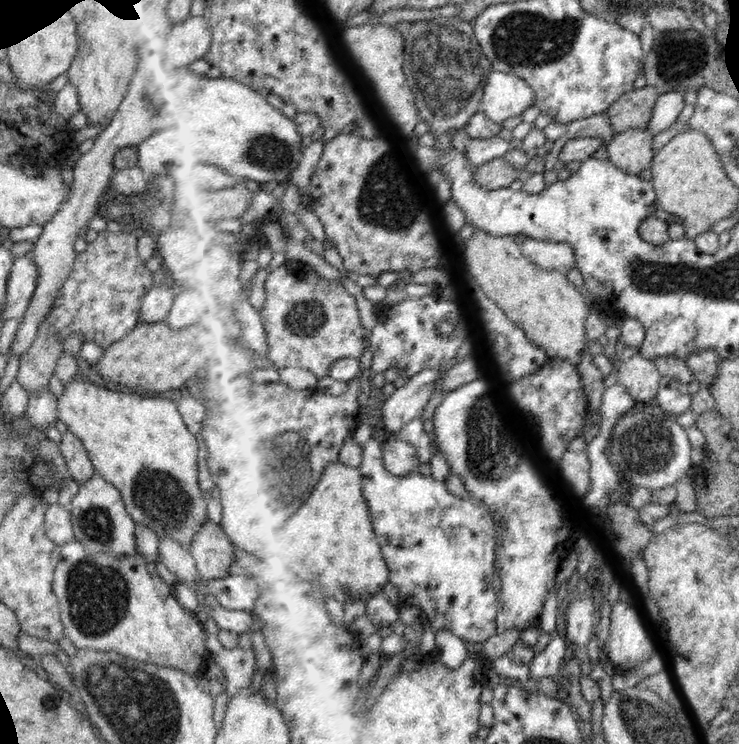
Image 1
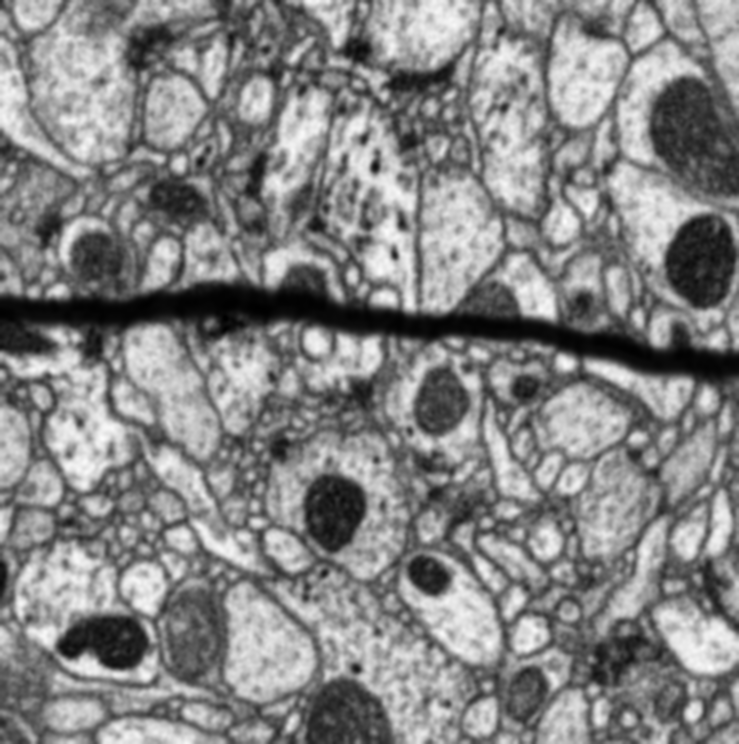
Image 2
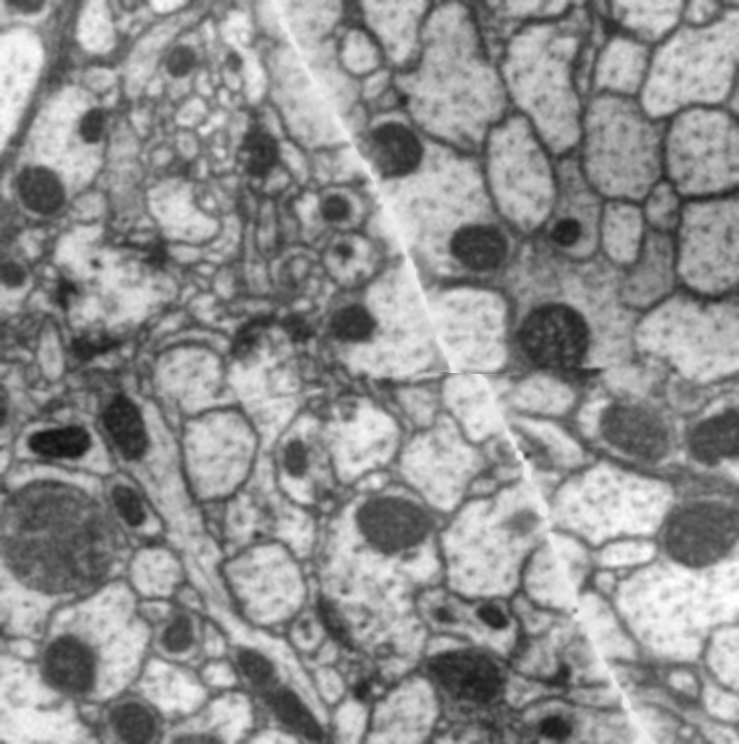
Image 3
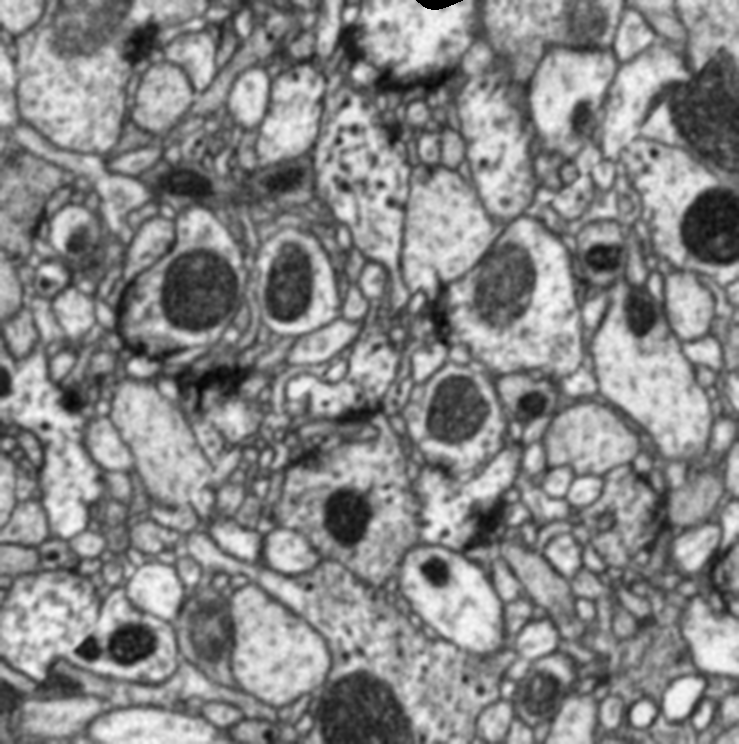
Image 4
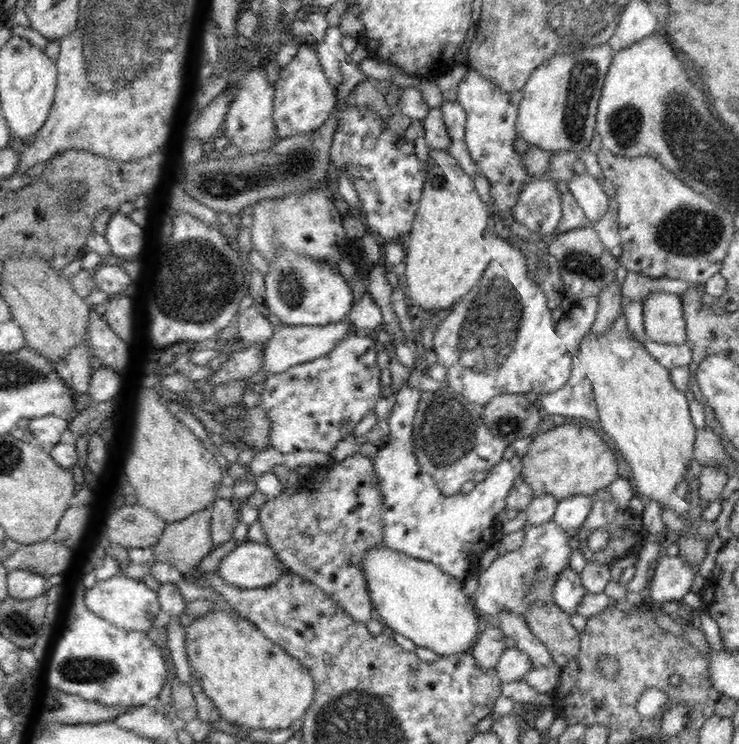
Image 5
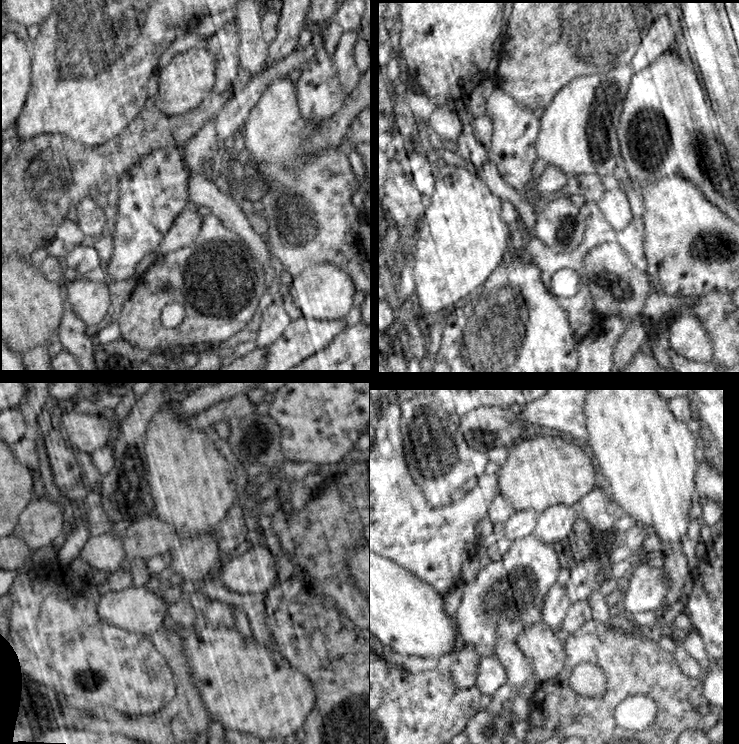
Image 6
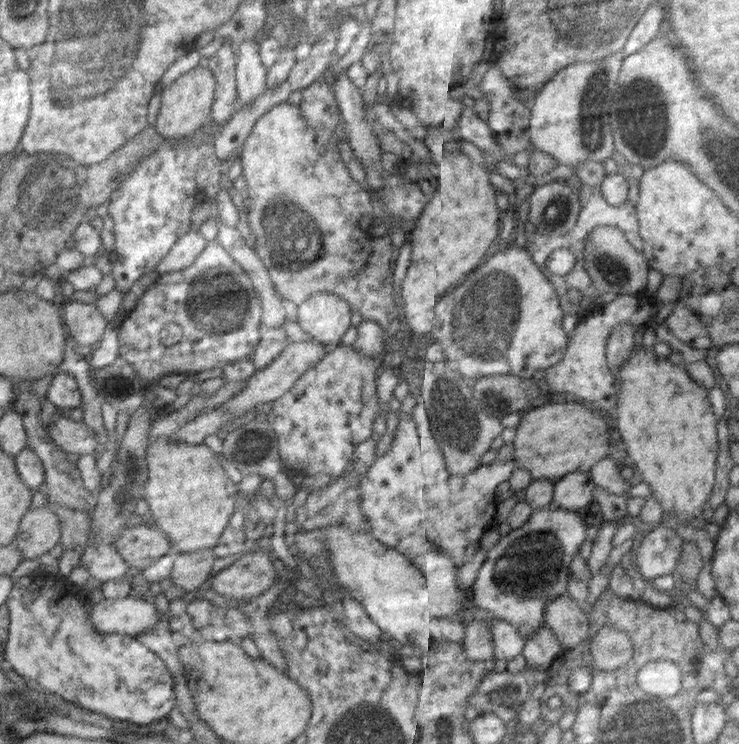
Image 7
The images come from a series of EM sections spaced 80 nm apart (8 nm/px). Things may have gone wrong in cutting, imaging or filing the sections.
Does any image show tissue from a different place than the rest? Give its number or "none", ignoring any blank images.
3

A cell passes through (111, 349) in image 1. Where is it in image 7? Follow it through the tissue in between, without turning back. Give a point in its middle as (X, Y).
(551, 439)

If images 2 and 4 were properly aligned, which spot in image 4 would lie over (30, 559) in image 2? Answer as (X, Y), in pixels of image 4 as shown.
(16, 589)

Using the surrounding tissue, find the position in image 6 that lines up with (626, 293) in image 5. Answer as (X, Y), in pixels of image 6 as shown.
(652, 307)

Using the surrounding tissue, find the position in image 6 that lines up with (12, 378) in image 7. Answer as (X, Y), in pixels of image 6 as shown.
(15, 357)

